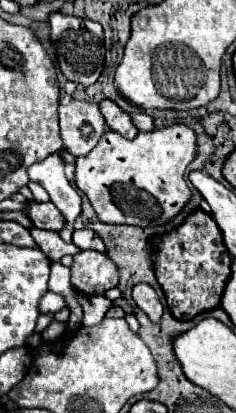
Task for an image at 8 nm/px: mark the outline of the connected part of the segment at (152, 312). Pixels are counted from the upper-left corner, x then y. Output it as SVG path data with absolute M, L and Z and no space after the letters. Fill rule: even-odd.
M137 284L131 292L131 298L133 302L137 304L137 308L141 308L151 322L159 324L161 322L161 316L163 316L163 306L155 294L155 290L149 286L149 284Z

